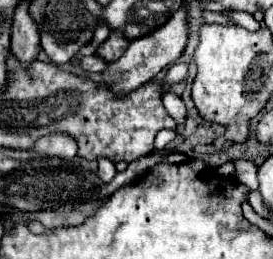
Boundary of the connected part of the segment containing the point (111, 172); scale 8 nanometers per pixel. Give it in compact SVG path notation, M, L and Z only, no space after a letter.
M99 159L99 177L103 183L109 183L115 177L115 165L109 159Z

